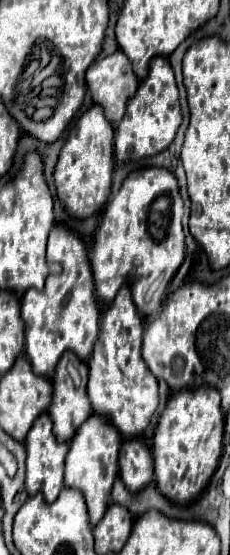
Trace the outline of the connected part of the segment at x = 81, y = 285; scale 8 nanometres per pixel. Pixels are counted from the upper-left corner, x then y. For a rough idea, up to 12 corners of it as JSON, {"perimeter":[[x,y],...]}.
{"perimeter":[[61,225],[61,273],[21,299],[25,353],[51,379],[65,351],[85,361],[99,333],[83,241]]}

